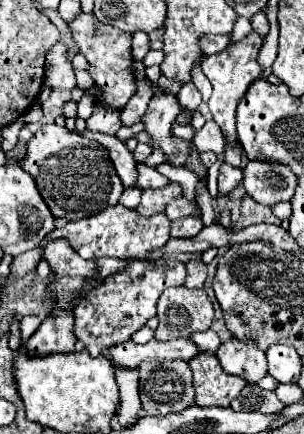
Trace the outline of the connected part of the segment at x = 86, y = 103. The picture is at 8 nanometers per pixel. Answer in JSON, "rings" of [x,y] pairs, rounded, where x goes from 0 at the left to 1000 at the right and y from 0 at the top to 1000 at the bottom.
{"rings":[[[273,221],[260,235],[253,235],[253,249],[260,249],[260,272],[273,272],[273,276],[286,276],[293,267],[299,267],[299,258],[306,258],[306,244],[313,244],[313,226],[306,221]]]}

